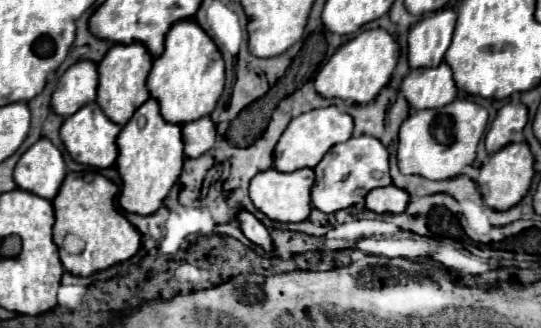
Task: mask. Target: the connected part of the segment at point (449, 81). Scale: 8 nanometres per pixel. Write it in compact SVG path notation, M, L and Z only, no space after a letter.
M446 62L436 68L416 68L400 86L408 104L416 110L442 108L456 98L456 84Z

